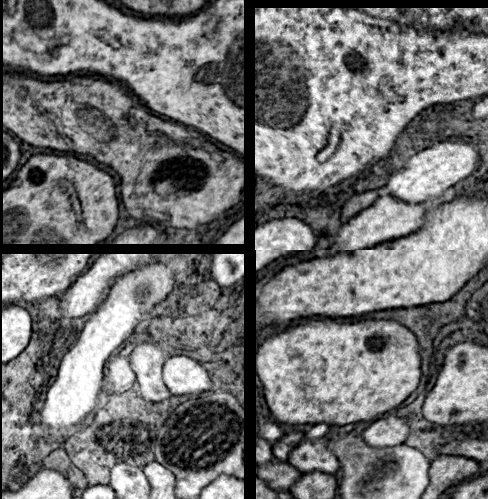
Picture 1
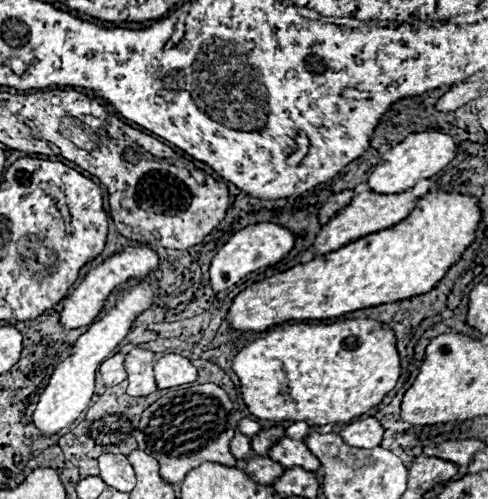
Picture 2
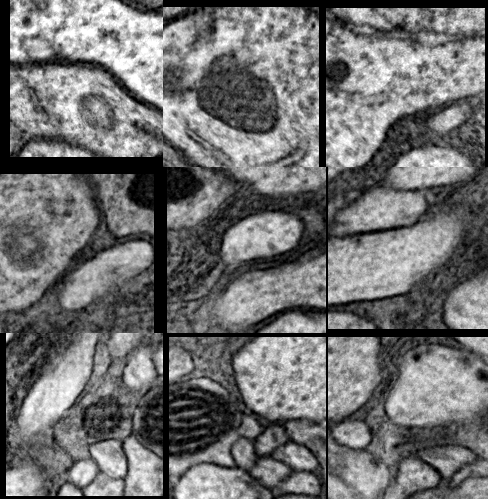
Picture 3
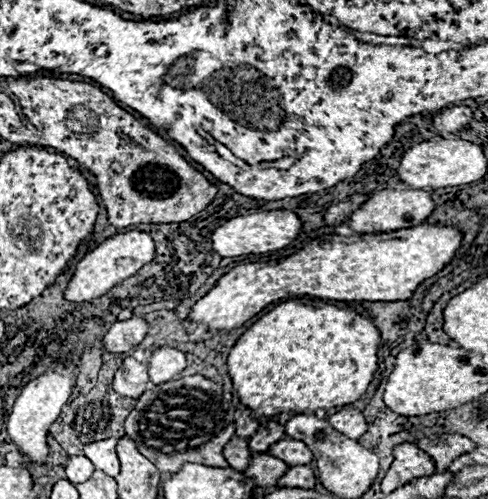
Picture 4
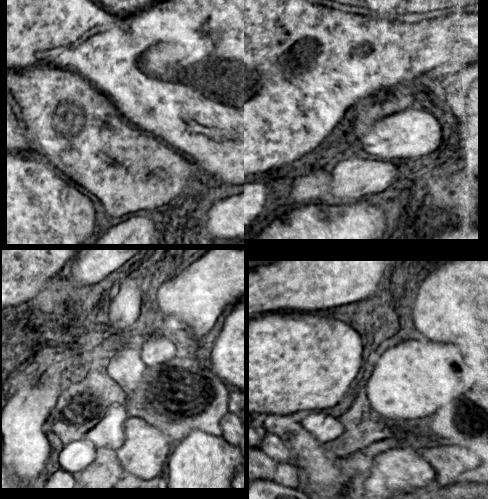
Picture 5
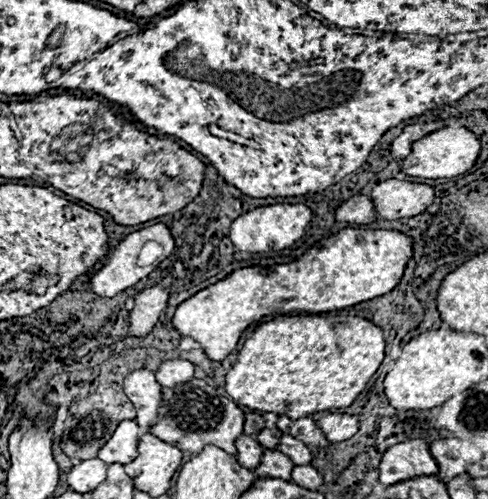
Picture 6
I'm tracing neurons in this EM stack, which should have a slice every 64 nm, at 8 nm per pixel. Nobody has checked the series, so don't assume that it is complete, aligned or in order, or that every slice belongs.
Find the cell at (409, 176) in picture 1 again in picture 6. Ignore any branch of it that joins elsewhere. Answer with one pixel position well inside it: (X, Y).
(450, 152)

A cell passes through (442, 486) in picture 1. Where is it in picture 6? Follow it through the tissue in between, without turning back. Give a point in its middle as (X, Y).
(409, 460)

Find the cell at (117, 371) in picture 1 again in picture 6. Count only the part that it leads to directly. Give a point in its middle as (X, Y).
(149, 304)

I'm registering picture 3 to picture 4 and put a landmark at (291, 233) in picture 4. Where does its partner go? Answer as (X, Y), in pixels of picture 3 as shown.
(294, 237)

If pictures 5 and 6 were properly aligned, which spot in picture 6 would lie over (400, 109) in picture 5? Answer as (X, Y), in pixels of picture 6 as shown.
(441, 129)

